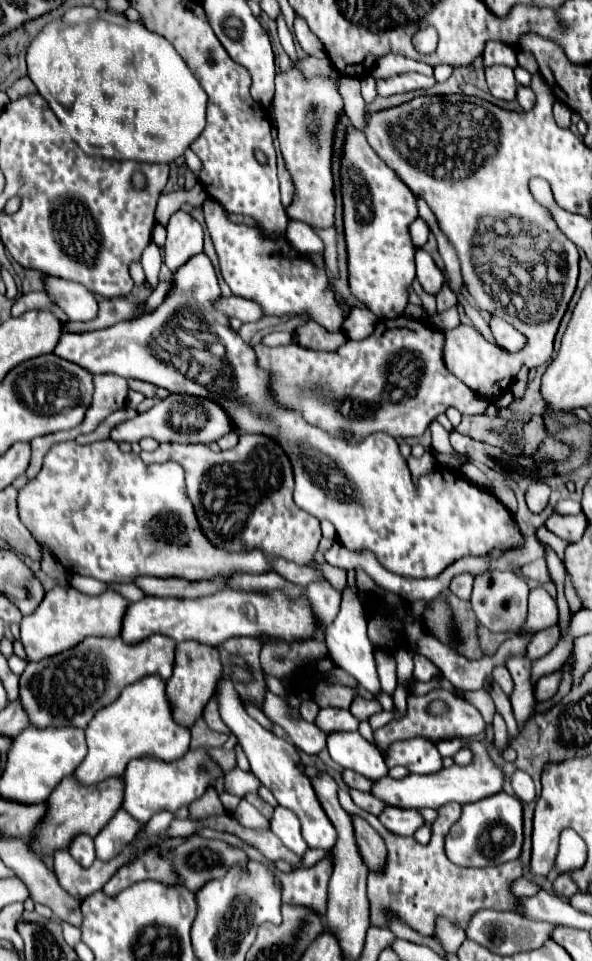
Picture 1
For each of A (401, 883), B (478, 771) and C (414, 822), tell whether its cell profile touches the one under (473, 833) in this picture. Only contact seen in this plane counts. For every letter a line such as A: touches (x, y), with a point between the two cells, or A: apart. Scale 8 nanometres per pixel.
A: touches (467, 866)
B: touches (481, 798)
C: apart

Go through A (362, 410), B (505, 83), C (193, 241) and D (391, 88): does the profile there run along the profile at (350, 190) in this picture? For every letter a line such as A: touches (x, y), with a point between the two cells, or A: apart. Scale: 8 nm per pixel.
A: touches (390, 320)
B: apart
C: apart
D: apart

